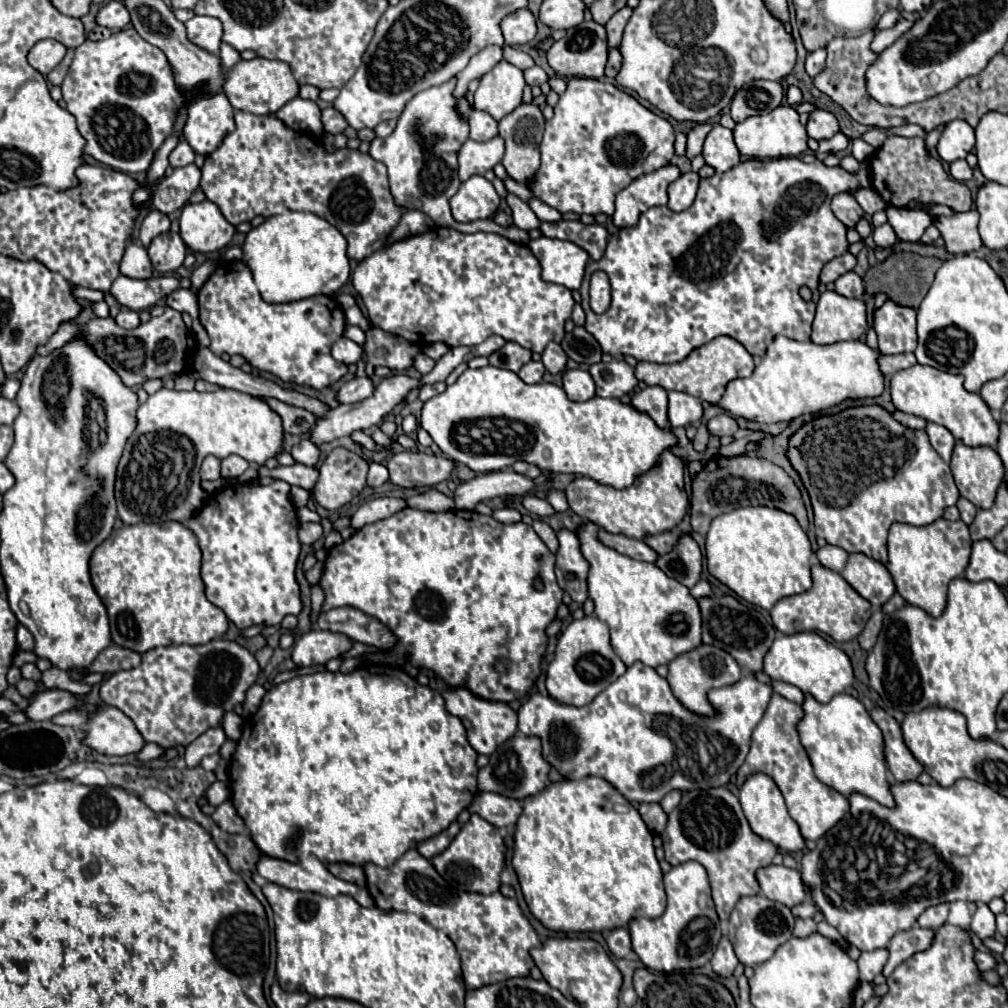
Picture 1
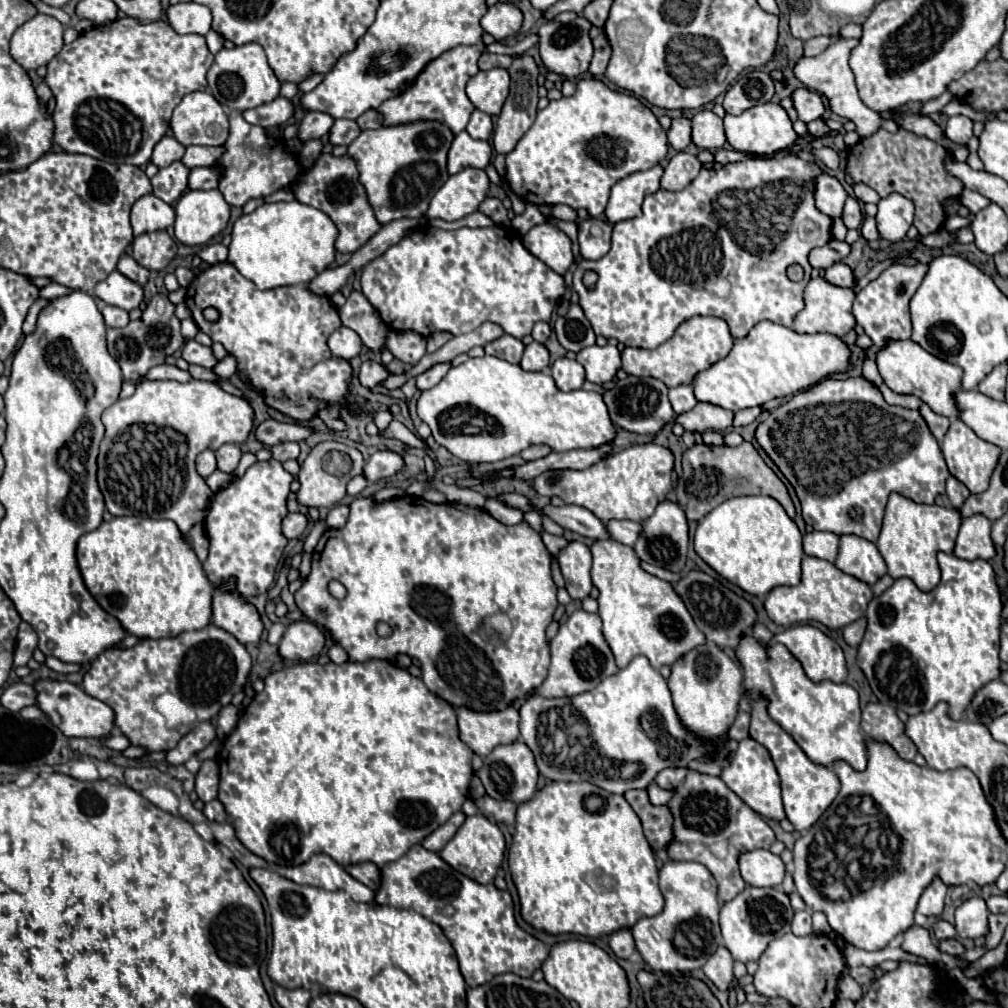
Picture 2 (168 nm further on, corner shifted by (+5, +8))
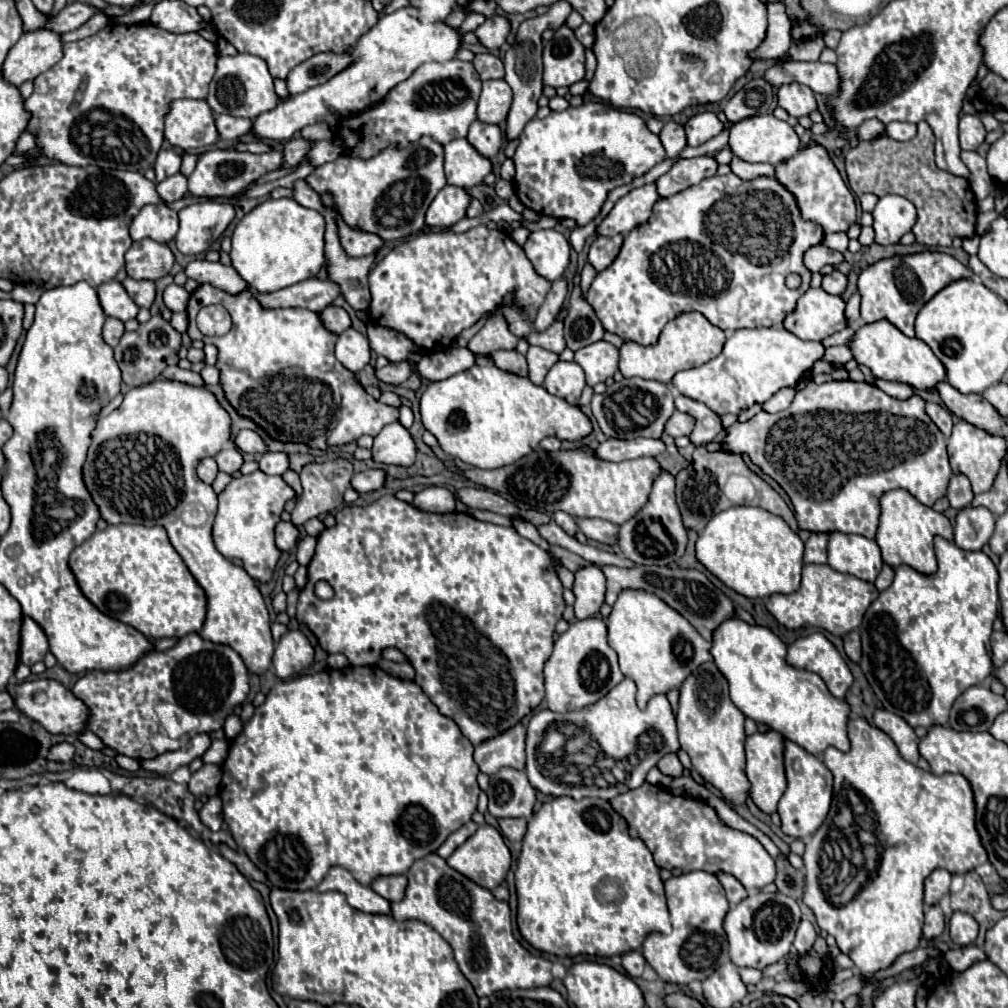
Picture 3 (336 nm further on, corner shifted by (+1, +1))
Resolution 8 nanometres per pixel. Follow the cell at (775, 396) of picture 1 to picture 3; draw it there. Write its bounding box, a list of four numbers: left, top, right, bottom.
[674,328,824,416]

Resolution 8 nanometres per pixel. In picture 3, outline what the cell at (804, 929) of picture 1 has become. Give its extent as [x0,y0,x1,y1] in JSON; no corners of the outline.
[794,920,816,954]

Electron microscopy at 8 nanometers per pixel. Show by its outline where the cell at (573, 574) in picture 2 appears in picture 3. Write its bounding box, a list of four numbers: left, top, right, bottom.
[574,564,606,618]

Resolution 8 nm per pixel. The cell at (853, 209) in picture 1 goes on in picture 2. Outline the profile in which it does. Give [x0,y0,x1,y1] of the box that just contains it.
[814,173,848,219]

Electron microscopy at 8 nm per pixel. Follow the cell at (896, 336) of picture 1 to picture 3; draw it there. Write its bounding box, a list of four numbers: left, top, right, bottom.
[858,252,972,338]

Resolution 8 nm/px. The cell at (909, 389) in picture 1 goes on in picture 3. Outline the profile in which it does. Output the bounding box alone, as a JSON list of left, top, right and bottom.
[850,320,946,392]

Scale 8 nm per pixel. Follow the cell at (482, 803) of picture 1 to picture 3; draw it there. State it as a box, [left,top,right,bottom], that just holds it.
[498,818,526,840]

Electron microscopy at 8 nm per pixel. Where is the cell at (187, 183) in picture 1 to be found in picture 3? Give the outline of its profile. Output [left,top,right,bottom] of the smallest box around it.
[156,172,188,204]

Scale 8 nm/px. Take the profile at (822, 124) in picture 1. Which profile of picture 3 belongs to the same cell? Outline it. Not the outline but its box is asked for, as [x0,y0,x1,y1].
[778,84,818,118]

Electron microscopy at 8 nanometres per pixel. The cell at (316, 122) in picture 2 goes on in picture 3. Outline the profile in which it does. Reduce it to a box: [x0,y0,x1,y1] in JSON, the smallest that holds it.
[284,136,312,168]

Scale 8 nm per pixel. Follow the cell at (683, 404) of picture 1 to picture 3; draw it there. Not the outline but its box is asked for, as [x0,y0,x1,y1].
[674,394,722,446]

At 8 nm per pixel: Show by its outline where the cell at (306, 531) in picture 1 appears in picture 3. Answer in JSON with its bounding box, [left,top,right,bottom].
[276,522,298,550]

